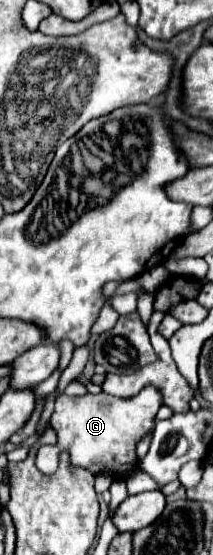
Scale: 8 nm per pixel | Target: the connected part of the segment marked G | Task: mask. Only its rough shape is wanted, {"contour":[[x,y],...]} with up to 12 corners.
{"contour":[[57,396],[73,468],[127,480],[163,398]]}

